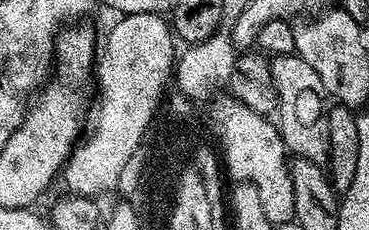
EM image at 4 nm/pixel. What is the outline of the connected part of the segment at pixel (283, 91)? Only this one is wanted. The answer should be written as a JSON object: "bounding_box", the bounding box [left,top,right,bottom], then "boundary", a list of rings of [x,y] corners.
{"bounding_box":[270,54,329,165],"boundary":[[[297,54],[294,55],[277,55],[270,60],[271,76],[273,85],[277,93],[277,126],[279,136],[283,138],[283,144],[287,147],[288,152],[296,159],[313,161],[320,165],[326,164],[329,157],[329,121],[327,113],[329,110],[329,96],[325,88],[321,85],[321,77],[317,77],[317,72]]]}

